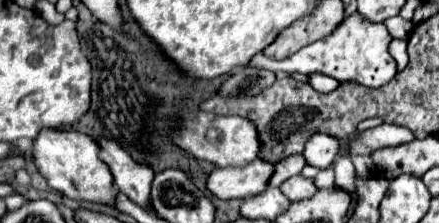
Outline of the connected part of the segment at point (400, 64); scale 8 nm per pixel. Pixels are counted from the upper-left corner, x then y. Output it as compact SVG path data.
M393 39L391 45L389 45L389 53L397 61L397 71L403 71L405 65L407 65L407 41Z

